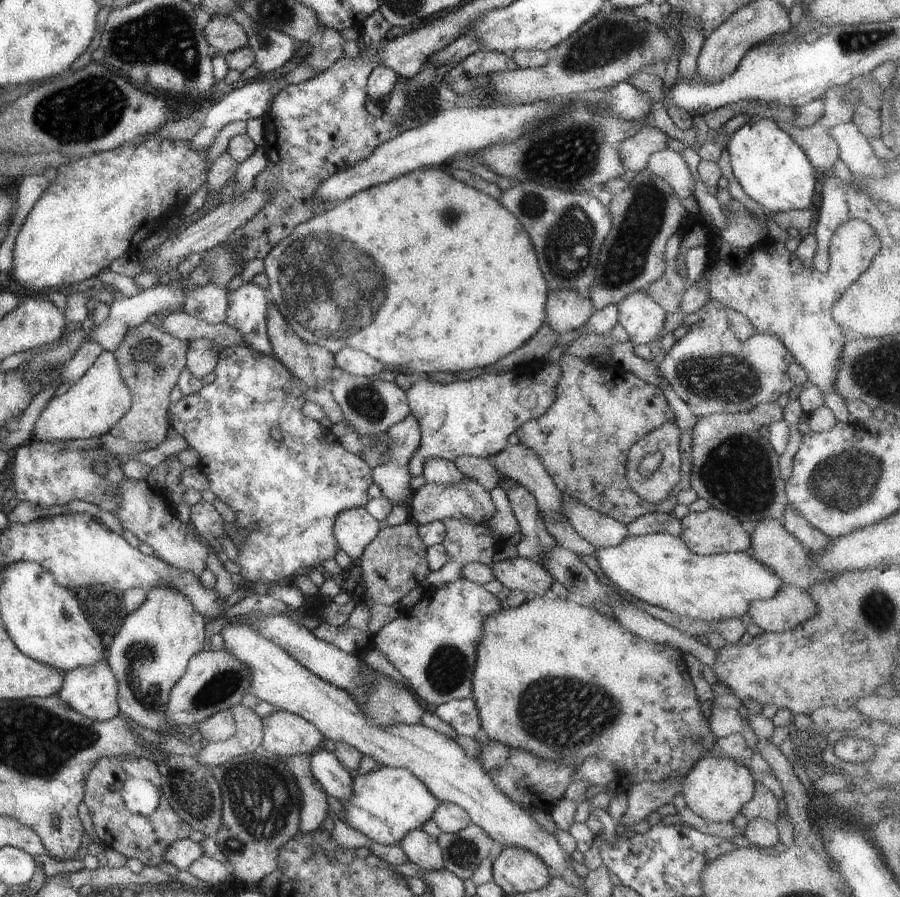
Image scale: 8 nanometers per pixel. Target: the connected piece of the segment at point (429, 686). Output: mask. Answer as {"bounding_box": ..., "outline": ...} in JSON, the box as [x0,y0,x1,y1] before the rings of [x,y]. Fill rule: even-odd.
{"bounding_box":[371,578,503,707],"outline":[[[457,578],[432,589],[410,609],[400,611],[391,622],[380,628],[371,646],[381,650],[393,668],[427,705],[434,707],[453,699],[471,697],[471,678],[475,668],[477,638],[483,632],[483,618],[503,608],[482,585]]]}

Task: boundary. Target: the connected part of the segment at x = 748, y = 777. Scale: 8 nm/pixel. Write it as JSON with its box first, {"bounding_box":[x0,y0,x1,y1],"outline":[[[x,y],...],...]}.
{"bounding_box":[679,754,755,823],"outline":[[[708,754],[695,761],[689,773],[682,778],[679,793],[694,815],[709,823],[731,823],[743,804],[753,796],[755,778],[747,765],[737,764],[729,757]]]}

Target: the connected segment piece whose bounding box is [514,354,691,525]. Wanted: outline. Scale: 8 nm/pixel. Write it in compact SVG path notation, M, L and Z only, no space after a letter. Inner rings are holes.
M562 354L561 358L557 360L557 364L559 364L558 369L561 370L561 376L559 376L557 386L555 386L555 398L553 399L551 406L549 406L549 408L547 408L547 410L545 410L539 418L526 420L521 426L519 426L519 428L514 430L515 436L518 438L518 442L523 444L523 446L527 446L527 448L531 448L531 450L537 454L539 462L543 464L543 468L546 468L546 472L551 476L553 484L555 484L560 493L563 492L563 494L567 494L567 496L571 496L571 498L577 498L577 502L583 504L585 508L591 508L591 510L597 511L599 514L611 516L611 518L614 518L617 522L624 525L628 525L632 520L635 520L640 516L645 516L645 514L671 513L673 507L677 504L677 494L679 494L681 490L687 490L690 488L691 452L689 452L689 446L687 446L687 450L685 450L685 452L683 452L683 456L681 456L681 472L679 472L679 480L677 480L677 484L675 484L675 486L667 492L667 496L665 496L661 502L651 504L641 500L627 486L624 469L625 457L628 455L630 446L633 446L639 438L643 438L643 436L645 436L648 432L651 432L651 429L659 428L660 424L663 424L663 422L671 422L675 420L673 412L667 404L667 400L663 397L661 389L658 386L653 386L652 384L643 382L634 374L625 372L618 363L612 363L610 359L606 360L606 358L602 360L590 360L577 358L576 356L569 356L568 354Z

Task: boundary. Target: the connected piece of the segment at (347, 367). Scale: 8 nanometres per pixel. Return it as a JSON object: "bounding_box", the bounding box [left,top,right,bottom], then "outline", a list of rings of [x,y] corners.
{"bounding_box":[333,347,384,378],"outline":[[[351,347],[341,348],[334,353],[333,358],[335,368],[338,368],[340,372],[363,378],[375,378],[384,369],[384,364]]]}

